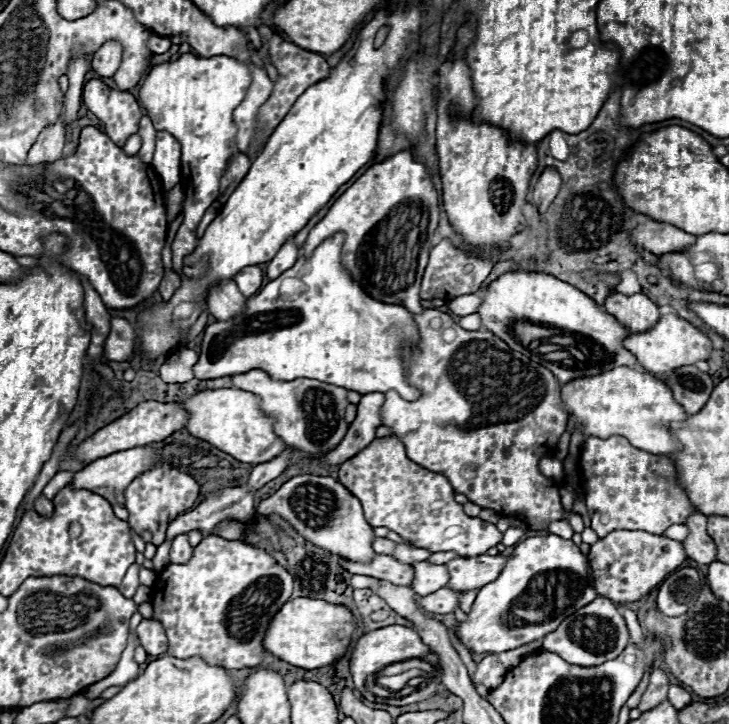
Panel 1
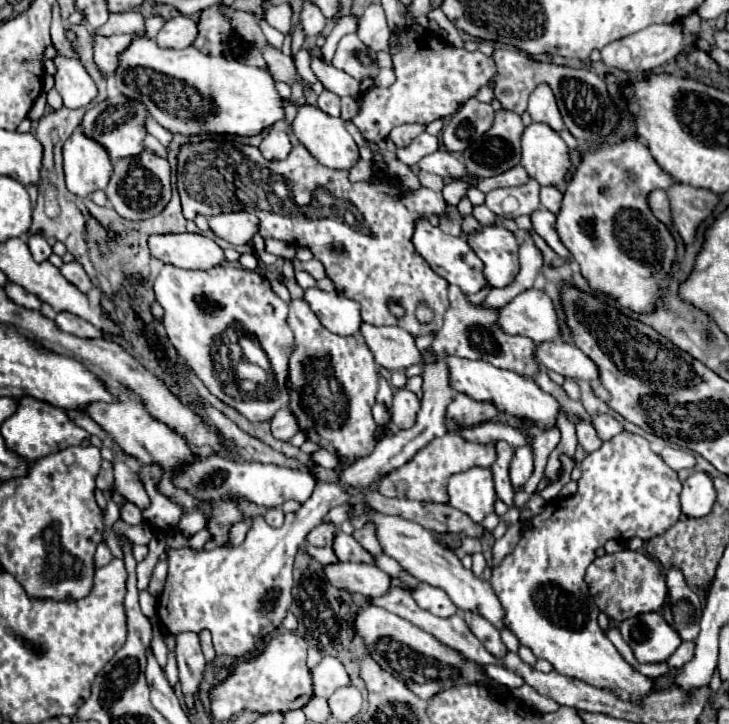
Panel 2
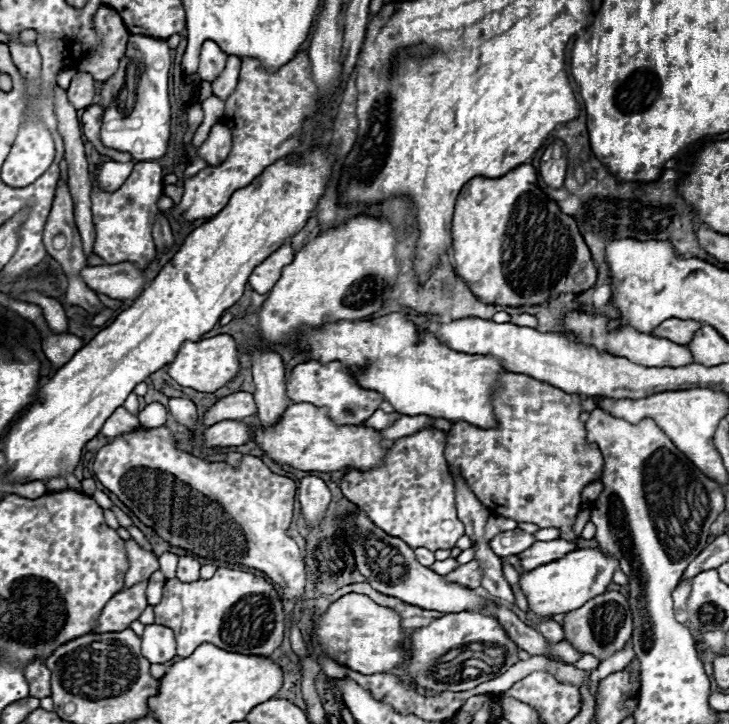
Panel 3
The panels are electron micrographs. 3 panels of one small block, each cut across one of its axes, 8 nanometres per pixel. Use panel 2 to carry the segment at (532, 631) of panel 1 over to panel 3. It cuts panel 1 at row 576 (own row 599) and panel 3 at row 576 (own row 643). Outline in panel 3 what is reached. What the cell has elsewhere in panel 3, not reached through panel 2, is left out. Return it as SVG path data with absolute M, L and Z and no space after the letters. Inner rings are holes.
M586 548L586 550L568 552L566 556L554 562L524 572L518 580L518 586L528 600L528 614L536 616L538 620L544 620L556 614L572 612L574 608L586 604L586 600L600 596L606 590L606 586L612 582L614 570L618 570L618 560L602 554L596 548Z

